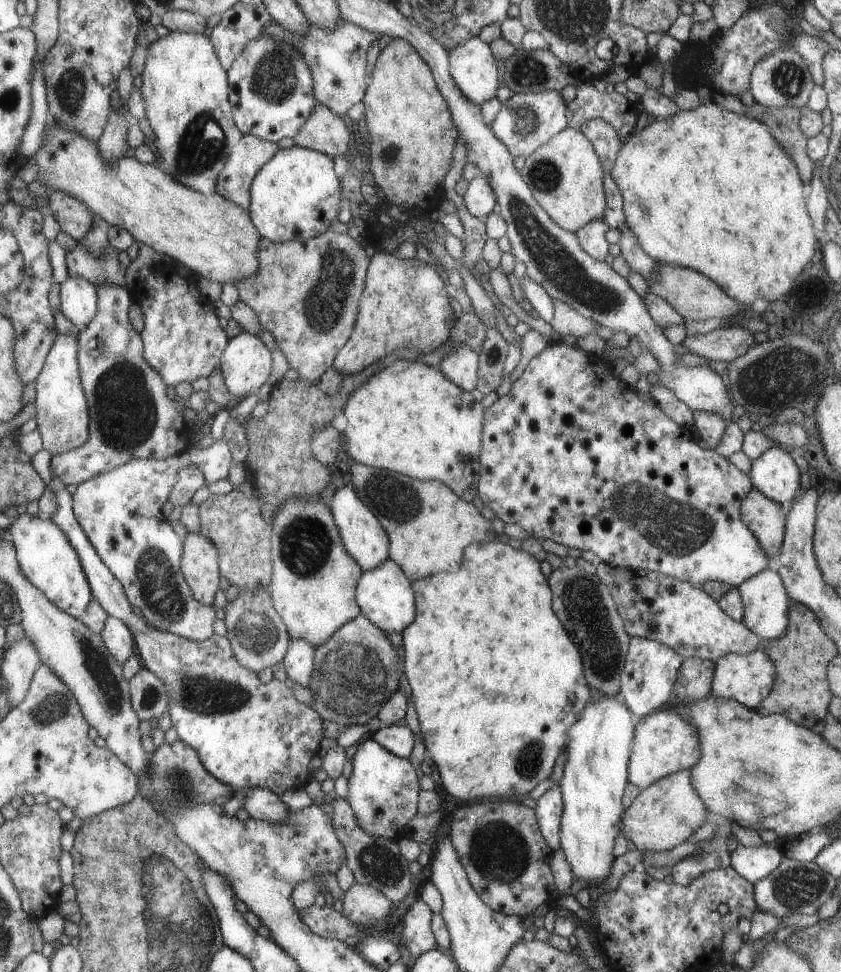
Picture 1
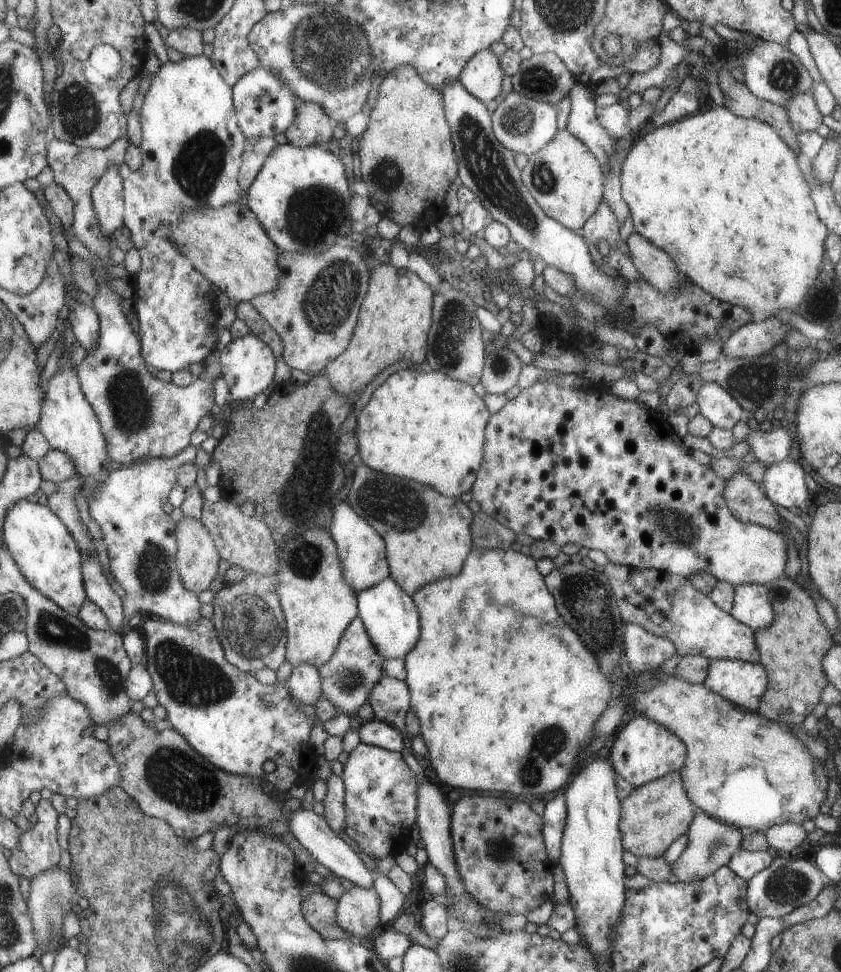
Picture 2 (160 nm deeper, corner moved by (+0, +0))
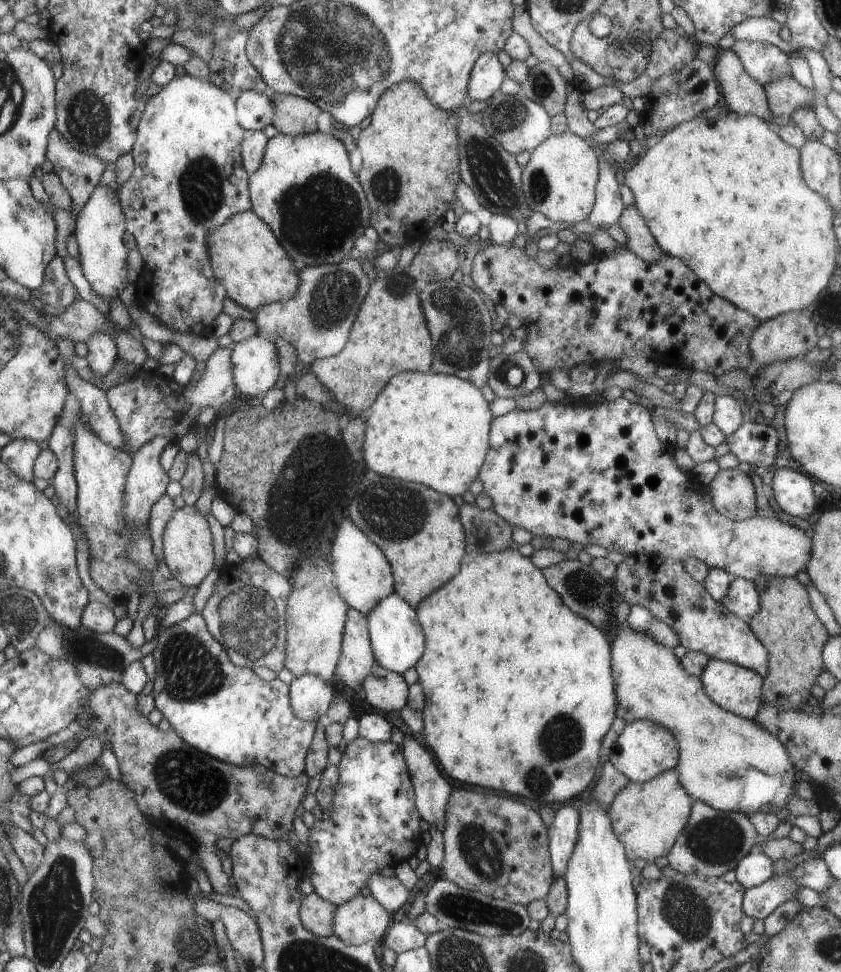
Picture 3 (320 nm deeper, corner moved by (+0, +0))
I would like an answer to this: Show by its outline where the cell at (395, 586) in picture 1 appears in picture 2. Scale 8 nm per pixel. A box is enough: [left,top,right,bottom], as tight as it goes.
[358,576,421,659]

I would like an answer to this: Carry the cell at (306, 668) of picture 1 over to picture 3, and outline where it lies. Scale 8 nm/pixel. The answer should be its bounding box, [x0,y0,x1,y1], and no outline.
[290,674,335,721]

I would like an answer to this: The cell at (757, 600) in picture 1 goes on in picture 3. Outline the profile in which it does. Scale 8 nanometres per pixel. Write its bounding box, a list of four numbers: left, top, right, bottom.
[720,577,759,621]

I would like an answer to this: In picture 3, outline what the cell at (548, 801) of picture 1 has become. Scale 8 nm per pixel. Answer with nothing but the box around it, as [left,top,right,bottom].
[549,806,579,876]

